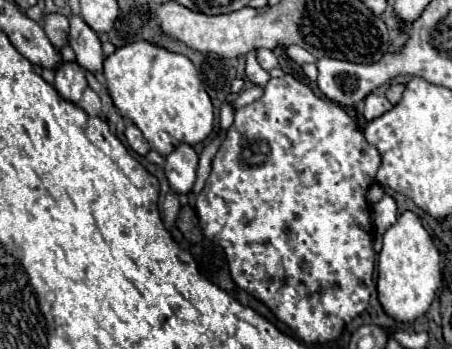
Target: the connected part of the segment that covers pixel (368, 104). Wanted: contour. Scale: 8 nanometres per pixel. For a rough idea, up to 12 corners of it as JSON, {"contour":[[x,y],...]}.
{"contour":[[371,93],[365,99],[367,121],[387,113],[393,105],[385,95]]}

